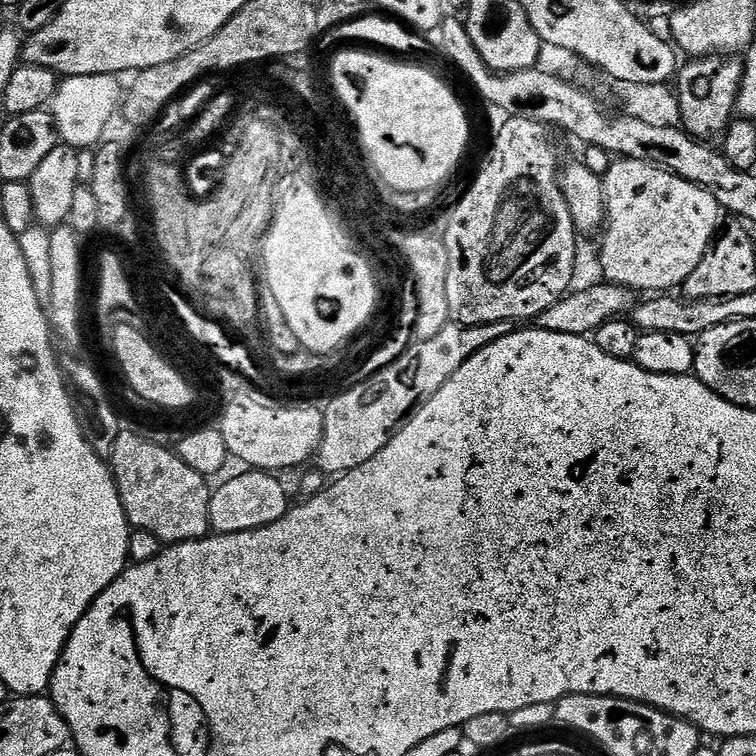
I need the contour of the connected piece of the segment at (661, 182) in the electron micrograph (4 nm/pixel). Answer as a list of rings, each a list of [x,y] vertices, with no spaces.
[[[617,159],[609,166],[608,173],[603,173],[602,179],[604,197],[608,203],[608,218],[602,229],[604,241],[600,244],[603,279],[609,284],[631,288],[636,294],[664,294],[679,289],[684,280],[694,274],[694,266],[702,262],[717,235],[722,209],[716,199],[705,188],[694,186],[672,172],[655,168],[641,160]]]

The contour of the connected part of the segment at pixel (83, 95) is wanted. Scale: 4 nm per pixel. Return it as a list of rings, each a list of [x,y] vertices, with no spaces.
[[[90,74],[89,76],[66,76],[57,83],[50,111],[56,123],[56,133],[60,135],[63,143],[81,150],[91,149],[105,139],[104,131],[107,130],[112,115],[115,112],[117,115],[122,104],[122,84],[120,88],[118,81],[116,76]]]

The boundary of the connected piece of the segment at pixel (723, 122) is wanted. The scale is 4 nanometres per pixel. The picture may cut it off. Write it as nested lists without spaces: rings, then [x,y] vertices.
[[[702,56],[687,61],[688,65],[681,67],[678,72],[678,97],[681,106],[681,120],[683,128],[694,137],[712,138],[719,137],[728,131],[728,125],[732,123],[738,112],[740,99],[740,87],[744,81],[744,60],[740,56]]]

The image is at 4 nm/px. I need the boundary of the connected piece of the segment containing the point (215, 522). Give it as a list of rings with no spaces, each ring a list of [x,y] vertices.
[[[244,470],[241,476],[232,476],[225,484],[215,485],[210,498],[208,527],[213,533],[225,536],[246,530],[258,530],[278,522],[288,513],[290,501],[279,475],[259,470]]]

